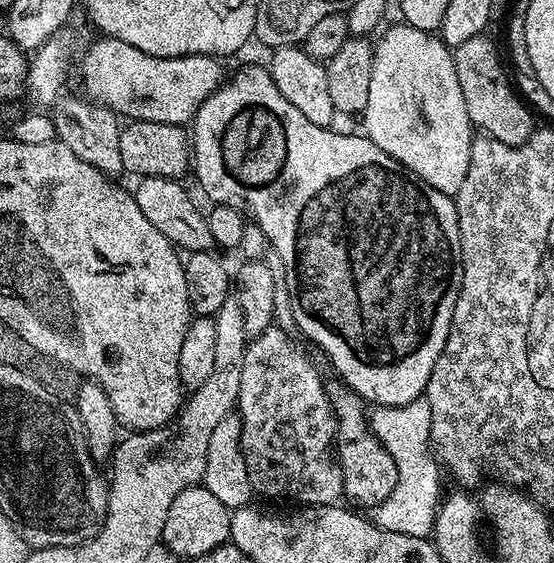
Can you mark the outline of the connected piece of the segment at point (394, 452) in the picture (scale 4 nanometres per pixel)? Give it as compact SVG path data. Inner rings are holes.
M426 397L400 406L375 406L369 414L369 425L376 440L385 447L389 456L393 456L393 464L397 464L397 484L393 484L393 492L374 507L375 525L389 532L401 532L401 536L430 539L441 501L441 462L431 441L431 409Z

